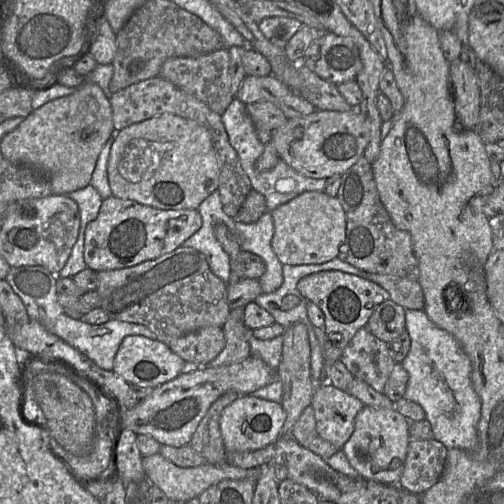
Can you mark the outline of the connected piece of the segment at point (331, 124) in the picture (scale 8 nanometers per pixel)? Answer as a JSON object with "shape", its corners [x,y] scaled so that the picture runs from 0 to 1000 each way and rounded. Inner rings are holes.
{"shape":[[[710,214],[692,220],[625,218],[591,234],[575,234],[538,264],[556,317],[601,349],[649,355],[685,343],[716,310],[732,280],[732,256]]]}

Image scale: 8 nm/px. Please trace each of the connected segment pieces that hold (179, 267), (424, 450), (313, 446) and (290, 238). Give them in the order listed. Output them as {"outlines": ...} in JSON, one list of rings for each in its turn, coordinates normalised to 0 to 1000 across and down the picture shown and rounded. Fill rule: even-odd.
{"outlines":[[[[365,486],[268,528],[196,538],[190,552],[190,575],[200,593],[198,609],[210,617],[216,633],[286,645],[306,659],[315,677],[331,685],[339,675],[399,651],[442,649],[454,623],[450,563],[417,536],[403,504]]],[[[813,869],[792,962],[831,984],[857,968],[875,946],[889,891],[861,871]]],[[[609,806],[601,813],[577,853],[577,865],[601,887],[631,901],[647,915],[657,903],[679,893],[633,863],[619,806]]],[[[643,379],[601,381],[538,419],[544,464],[538,486],[560,524],[641,524],[671,510],[687,466],[687,431],[675,399]]]]}

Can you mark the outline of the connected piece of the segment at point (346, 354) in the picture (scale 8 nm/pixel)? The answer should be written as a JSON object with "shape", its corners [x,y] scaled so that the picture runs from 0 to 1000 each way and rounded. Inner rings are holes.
{"shape":[[[726,649],[712,653],[687,683],[677,714],[704,750],[756,780],[784,722],[770,681],[742,667]]]}

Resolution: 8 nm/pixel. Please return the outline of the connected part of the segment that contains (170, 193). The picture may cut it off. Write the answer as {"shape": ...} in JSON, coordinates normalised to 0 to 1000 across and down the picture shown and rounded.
{"shape":[[[323,224],[238,258],[220,290],[214,359],[228,391],[323,415],[391,415],[433,375],[435,315],[417,262],[401,246],[353,228]]]}

